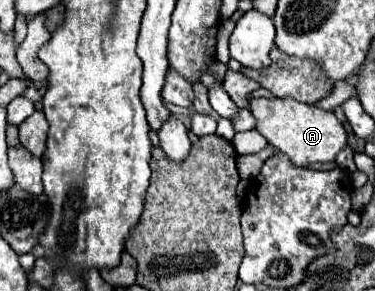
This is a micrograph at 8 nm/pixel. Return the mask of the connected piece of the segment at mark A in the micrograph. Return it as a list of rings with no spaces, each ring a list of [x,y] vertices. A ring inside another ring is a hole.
[[[251,98],[251,114],[257,120],[257,130],[279,152],[287,154],[295,166],[315,162],[335,162],[335,156],[347,142],[343,124],[333,112],[321,110],[313,104],[301,104],[291,98]]]

